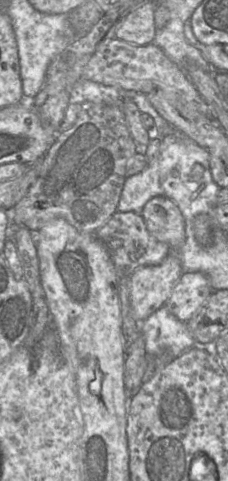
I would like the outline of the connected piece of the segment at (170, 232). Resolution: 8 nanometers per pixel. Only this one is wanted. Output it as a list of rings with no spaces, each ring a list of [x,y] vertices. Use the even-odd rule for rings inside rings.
[[[156,196],[151,198],[141,213],[147,230],[158,241],[166,243],[173,252],[177,252],[186,239],[185,220],[178,206],[168,197]]]

